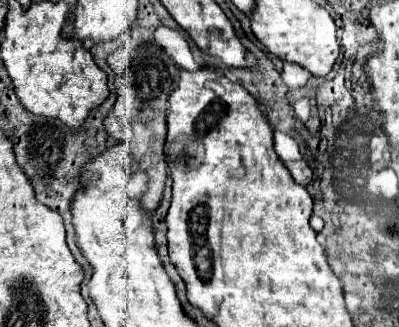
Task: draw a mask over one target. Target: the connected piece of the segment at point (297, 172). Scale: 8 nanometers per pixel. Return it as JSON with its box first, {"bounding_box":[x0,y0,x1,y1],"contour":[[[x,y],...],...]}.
{"bounding_box":[286,159,312,185],"contour":[[[304,159],[294,161],[294,163],[286,163],[288,171],[292,173],[292,179],[300,185],[310,185],[312,183],[312,169],[308,167],[308,163]]]}

